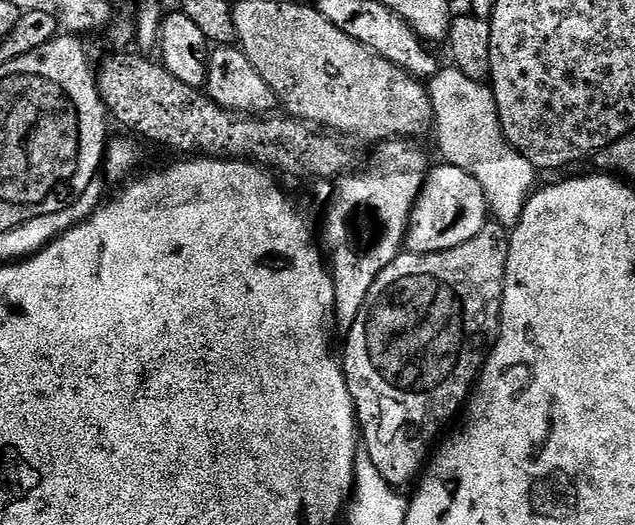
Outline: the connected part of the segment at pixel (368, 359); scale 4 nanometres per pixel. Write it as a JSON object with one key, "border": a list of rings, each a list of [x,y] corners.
{"border":[[[488,224],[474,239],[448,251],[400,253],[374,280],[358,320],[346,332],[342,369],[356,409],[358,434],[363,449],[374,460],[374,468],[391,486],[404,488],[407,482],[417,481],[434,443],[441,437],[440,429],[461,413],[488,361],[500,333],[509,237],[507,229]]]}

